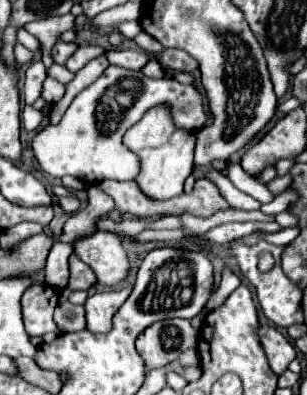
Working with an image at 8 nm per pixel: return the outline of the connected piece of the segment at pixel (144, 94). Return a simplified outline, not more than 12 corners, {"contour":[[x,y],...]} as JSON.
{"contour":[[109,65],[33,137],[45,173],[135,179],[121,137],[155,105],[197,133],[203,95]]}

